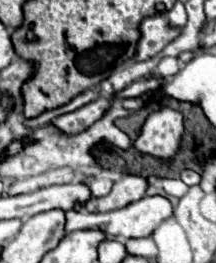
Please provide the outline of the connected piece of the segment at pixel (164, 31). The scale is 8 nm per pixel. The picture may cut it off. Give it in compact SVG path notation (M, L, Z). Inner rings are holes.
M151 16L141 22L141 40L137 48L137 60L149 60L159 54L175 36L179 28L171 28L163 16Z

